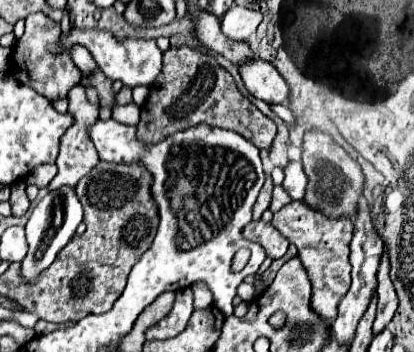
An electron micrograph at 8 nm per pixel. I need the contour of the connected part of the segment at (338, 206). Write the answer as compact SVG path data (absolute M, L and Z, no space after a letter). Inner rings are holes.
M309 129L305 131L303 139L303 169L309 177L309 185L305 191L305 203L327 217L353 217L361 191L363 191L363 173L361 167L345 153L343 147L339 147L333 137L325 131L319 129Z

